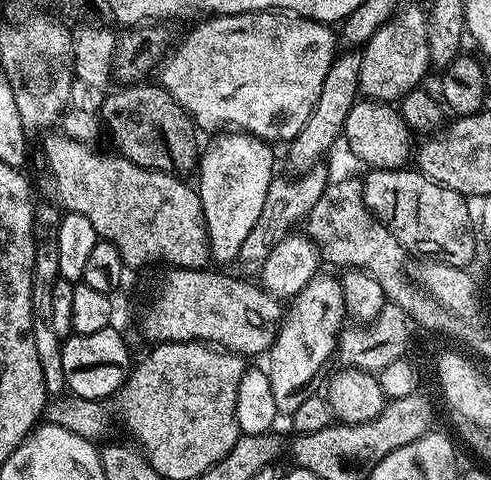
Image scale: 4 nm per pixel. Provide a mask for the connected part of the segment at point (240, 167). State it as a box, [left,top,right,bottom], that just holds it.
[198,130,274,264]

